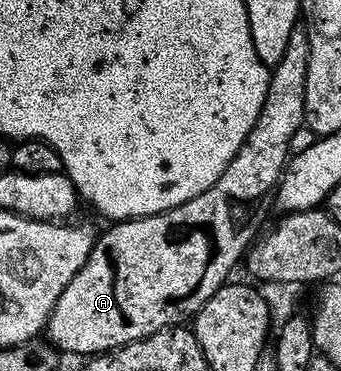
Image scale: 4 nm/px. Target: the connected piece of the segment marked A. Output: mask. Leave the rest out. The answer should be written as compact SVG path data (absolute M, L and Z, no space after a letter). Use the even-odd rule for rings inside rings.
M297 27L293 29L290 39L286 43L286 51L271 70L266 99L262 103L262 111L258 115L258 119L254 123L250 135L244 140L244 145L234 155L234 159L226 167L226 171L222 173L205 193L194 195L194 199L190 199L186 203L182 203L165 213L155 213L149 217L133 217L126 221L117 221L109 224L109 229L104 234L101 232L97 236L96 244L93 245L86 263L80 268L78 275L74 275L74 279L70 283L66 283L66 291L62 291L62 295L58 297L58 303L54 303L54 311L48 317L48 324L46 326L47 340L51 341L60 350L61 354L88 353L84 355L99 355L110 353L114 349L121 349L123 345L129 345L135 341L146 339L155 333L161 333L164 329L183 326L185 323L191 322L195 318L197 311L206 303L206 299L210 299L210 295L214 295L214 291L222 288L229 278L231 278L228 276L231 275L232 268L239 261L241 264L242 258L247 254L250 246L257 240L258 234L261 232L260 224L263 223L264 216L268 213L268 208L270 210L273 208L276 187L280 184L280 176L284 174L284 166L290 160L288 144L291 141L291 136L305 124L304 88L306 87L306 71L308 70L308 60L310 59L308 34L309 30L307 28Z

